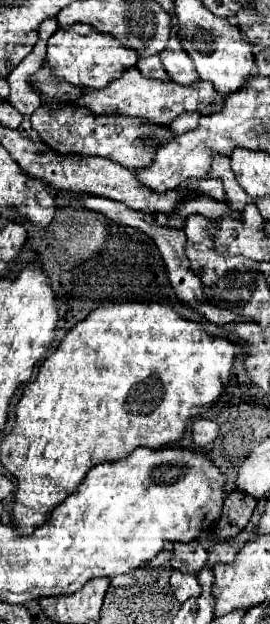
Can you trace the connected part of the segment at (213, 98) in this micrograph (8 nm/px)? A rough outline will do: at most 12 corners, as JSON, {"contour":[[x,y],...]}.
{"contour":[[135,67],[79,101],[169,125],[185,111],[211,115],[223,97],[207,81],[179,85]]}

